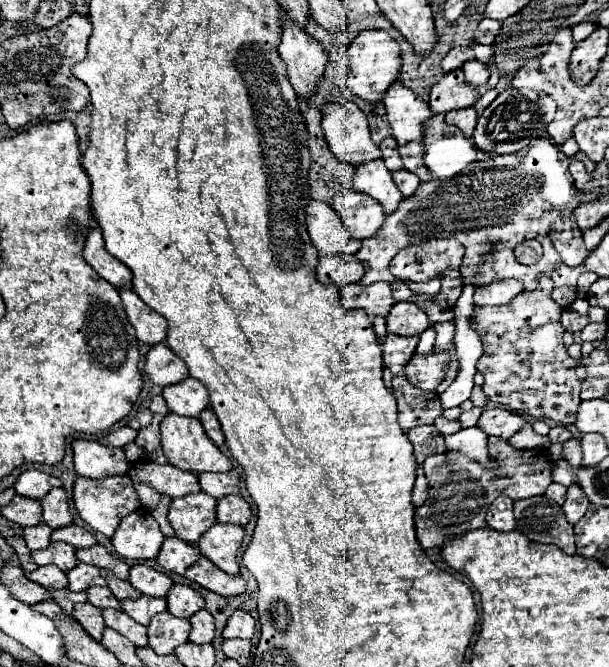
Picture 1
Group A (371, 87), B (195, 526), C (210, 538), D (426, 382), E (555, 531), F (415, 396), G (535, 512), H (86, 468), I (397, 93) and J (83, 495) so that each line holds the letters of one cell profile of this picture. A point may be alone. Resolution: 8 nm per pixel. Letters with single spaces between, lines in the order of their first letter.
A
B
C
D
E G
F
H
I
J

